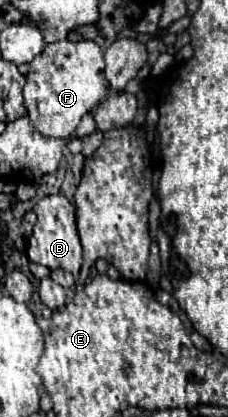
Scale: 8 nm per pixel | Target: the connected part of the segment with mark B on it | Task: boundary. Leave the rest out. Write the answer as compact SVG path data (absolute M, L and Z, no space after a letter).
M48 195L40 199L34 207L38 221L34 225L32 238L27 241L26 254L30 261L44 265L48 269L64 269L70 271L78 279L82 267L82 245L76 231L74 205L64 195Z

